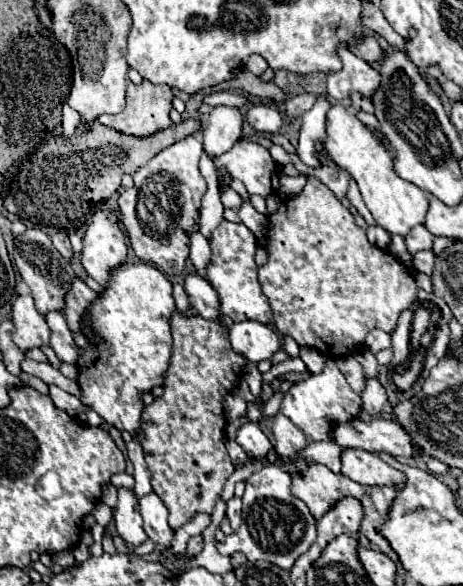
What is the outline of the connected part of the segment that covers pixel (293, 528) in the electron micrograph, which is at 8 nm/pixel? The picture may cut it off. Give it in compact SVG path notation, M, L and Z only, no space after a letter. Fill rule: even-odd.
M266 466L260 472L252 474L246 480L246 492L242 496L242 502L244 502L244 508L242 508L242 524L240 524L240 528L234 534L228 534L224 542L215 543L218 552L224 554L224 556L230 556L232 552L242 552L242 554L246 554L246 558L250 562L266 560L266 562L276 564L282 570L290 570L292 564L298 560L298 556L302 556L314 544L314 540L316 540L316 520L310 514L308 506L292 494L290 484L292 484L290 474L282 472L276 466Z

